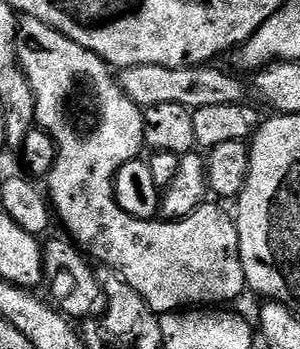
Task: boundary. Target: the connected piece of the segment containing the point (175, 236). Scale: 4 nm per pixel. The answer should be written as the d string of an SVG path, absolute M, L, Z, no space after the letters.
M22 17L17 23L17 55L21 61L21 67L25 69L27 80L31 84L31 92L35 92L35 100L37 101L35 104L37 126L40 129L46 130L53 137L53 142L57 146L57 159L53 165L53 171L51 171L47 179L47 197L59 222L65 225L66 231L64 230L64 233L94 263L102 262L105 268L108 268L112 273L116 274L118 278L122 278L124 282L131 284L131 288L135 288L135 292L139 292L139 296L143 296L143 300L158 316L169 314L173 311L188 311L190 308L217 308L222 305L220 302L233 302L241 293L246 293L245 273L243 272L241 257L239 256L239 232L237 231L237 223L234 215L230 211L228 214L227 211L220 210L217 206L206 204L186 218L176 220L150 220L147 218L136 218L127 212L123 212L123 208L117 203L113 185L117 179L119 168L123 168L123 164L127 164L131 159L138 157L142 153L140 150L144 151L146 149L145 133L143 132L145 116L142 107L133 103L131 96L127 96L127 92L123 92L118 75L114 73L109 63L104 62L95 52L91 52L87 48L75 44L75 40L63 36L55 28L51 28L34 18L27 17Z

